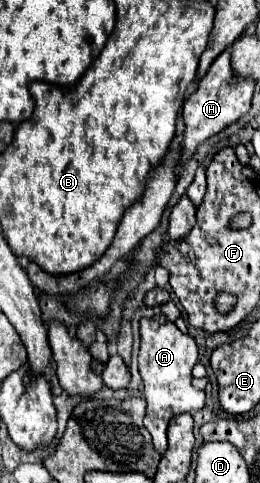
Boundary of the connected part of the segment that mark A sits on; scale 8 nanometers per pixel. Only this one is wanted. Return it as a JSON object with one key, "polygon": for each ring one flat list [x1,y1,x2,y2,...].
{"polygon":[[158,314,152,318,140,318,140,352,138,368,144,382,144,398,148,402,144,426,152,434,154,448,166,452,168,420,182,412,198,412,204,408,204,392,192,386,192,366,198,362,198,346,190,334,182,334,174,322]]}

